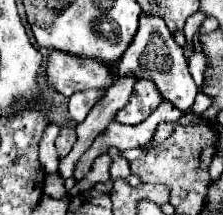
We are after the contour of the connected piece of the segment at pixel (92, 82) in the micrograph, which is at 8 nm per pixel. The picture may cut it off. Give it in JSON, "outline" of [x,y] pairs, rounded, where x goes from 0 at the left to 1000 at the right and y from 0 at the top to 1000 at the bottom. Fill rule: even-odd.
{"outline":[[[256,233],[211,270],[202,363],[247,428],[300,456],[399,409],[489,409],[516,372],[507,335],[489,335],[462,288],[417,270],[345,270]]]}

